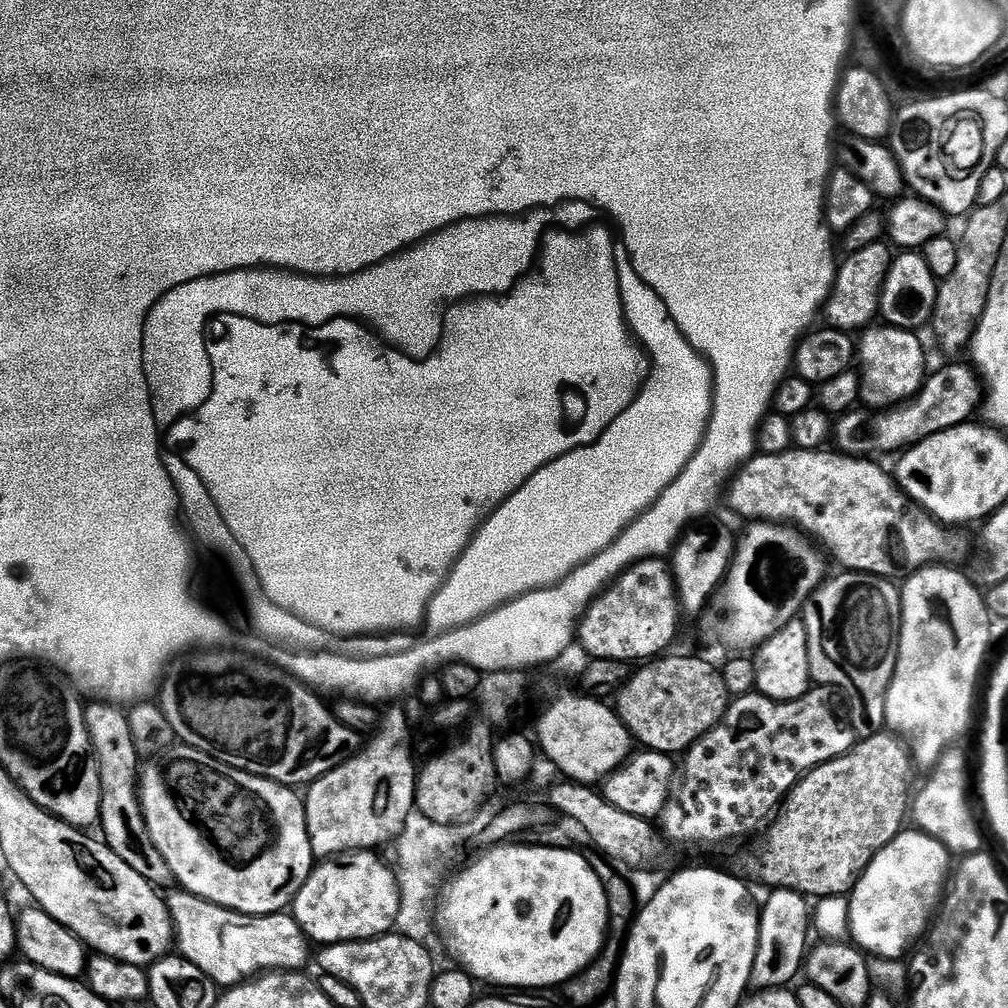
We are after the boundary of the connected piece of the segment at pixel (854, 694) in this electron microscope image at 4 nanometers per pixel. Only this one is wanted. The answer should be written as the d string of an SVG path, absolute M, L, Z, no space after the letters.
M868 572L839 573L833 580L825 579L804 601L802 619L810 650L810 670L817 685L836 689L846 701L852 729L860 740L870 738L886 728L886 694L894 678L900 653L901 589L891 579L872 576Z

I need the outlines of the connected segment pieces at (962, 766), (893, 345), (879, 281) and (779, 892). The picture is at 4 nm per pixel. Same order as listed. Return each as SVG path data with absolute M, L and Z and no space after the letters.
M960 746L945 750L931 772L932 777L921 788L919 785L910 804L911 819L916 819L915 827L944 844L952 854L979 853L980 828L968 805L968 760Z
M891 326L876 327L869 327L858 340L859 403L872 410L883 410L901 405L916 396L925 384L926 371L924 348L915 331Z
M881 242L874 246L866 246L866 250L851 253L847 259L845 264L843 261L839 265L836 273L836 284L828 296L826 316L828 312L829 322L827 323L833 329L856 334L867 329L875 321L872 319L877 319L880 310L880 295L884 289L884 280L888 277L888 271L894 259L894 252L887 243Z
M777 888L767 893L768 901L760 908L758 950L750 974L750 985L756 990L780 990L801 975L804 957L810 947L810 904L798 892Z

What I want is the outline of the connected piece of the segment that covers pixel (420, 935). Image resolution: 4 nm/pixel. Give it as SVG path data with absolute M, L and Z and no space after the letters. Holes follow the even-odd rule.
M488 806L481 807L480 811L469 816L462 824L439 824L430 822L422 813L413 810L406 818L399 836L394 841L396 847L396 864L394 871L396 874L396 885L400 888L400 909L396 924L404 924L408 928L408 937L421 942L426 941L427 945L437 945L440 937L430 935L430 921L434 916L434 893L436 888L436 872L444 868L444 863L456 852L456 847L463 840L472 840L483 837L484 831L494 819L494 812ZM432 891L433 896L432 896ZM428 928L428 932L427 932Z

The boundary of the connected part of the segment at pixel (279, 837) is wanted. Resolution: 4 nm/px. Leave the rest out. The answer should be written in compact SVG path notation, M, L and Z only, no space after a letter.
M176 742L173 748L157 754L153 760L145 759L138 769L138 795L140 806L144 811L146 826L154 846L158 846L158 854L166 858L166 866L170 866L172 880L183 891L192 892L212 904L228 908L232 912L241 912L247 916L269 916L271 912L285 911L295 900L298 890L306 882L306 878L314 867L314 857L310 846L310 834L306 826L306 810L301 793L293 790L287 784L275 784L273 780L267 780L264 776L255 776L249 772L243 772L232 768L220 760L215 760L209 752L203 752L197 748L191 748L183 742Z

